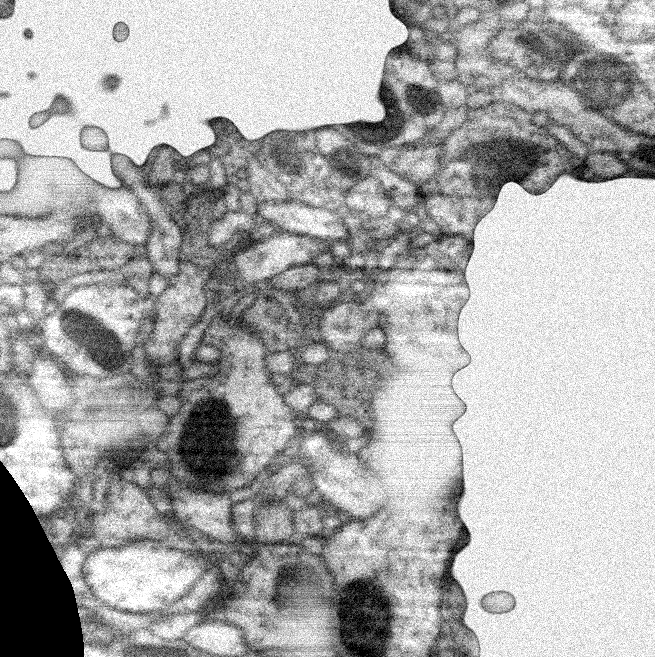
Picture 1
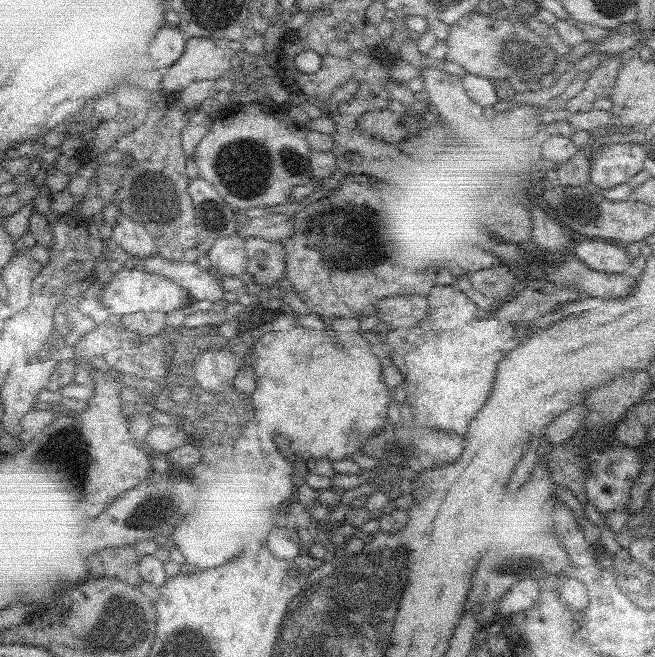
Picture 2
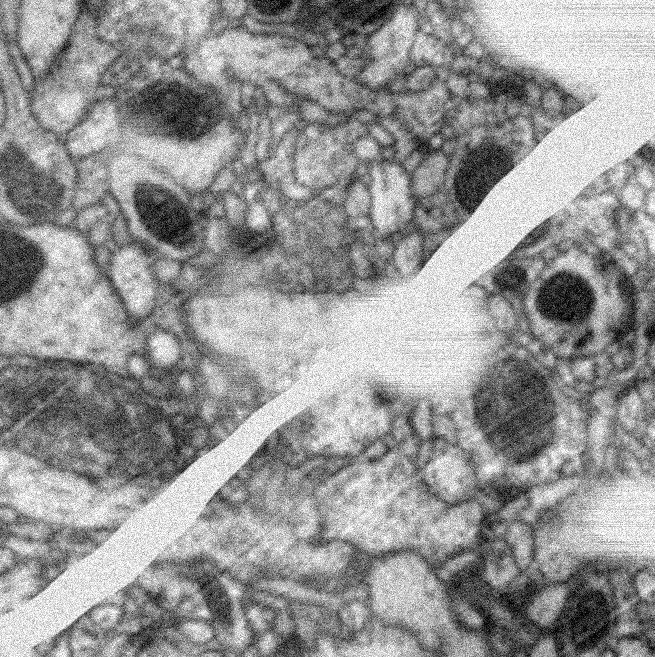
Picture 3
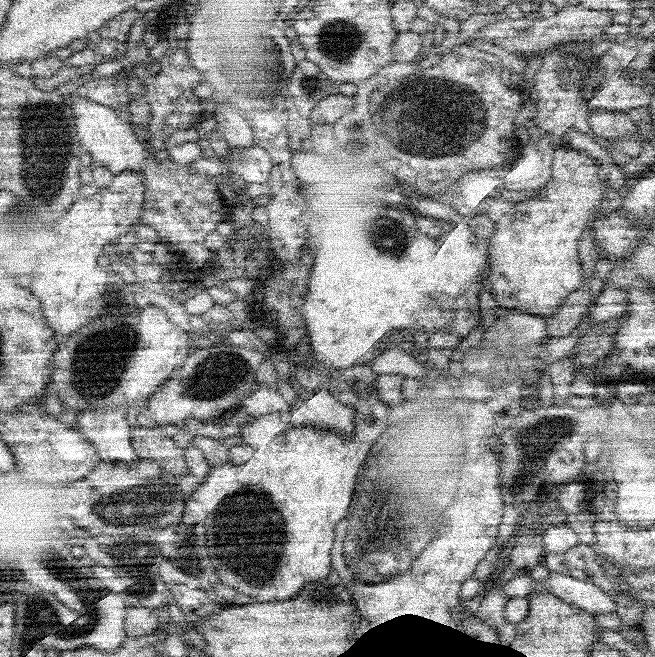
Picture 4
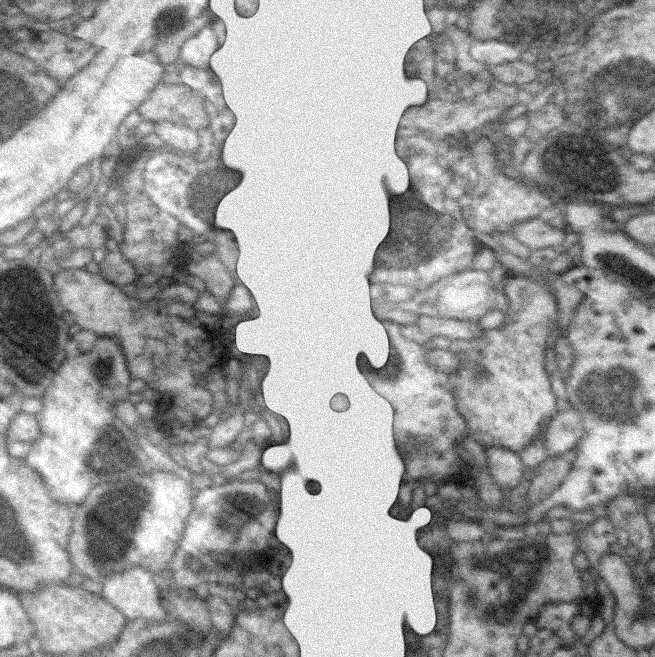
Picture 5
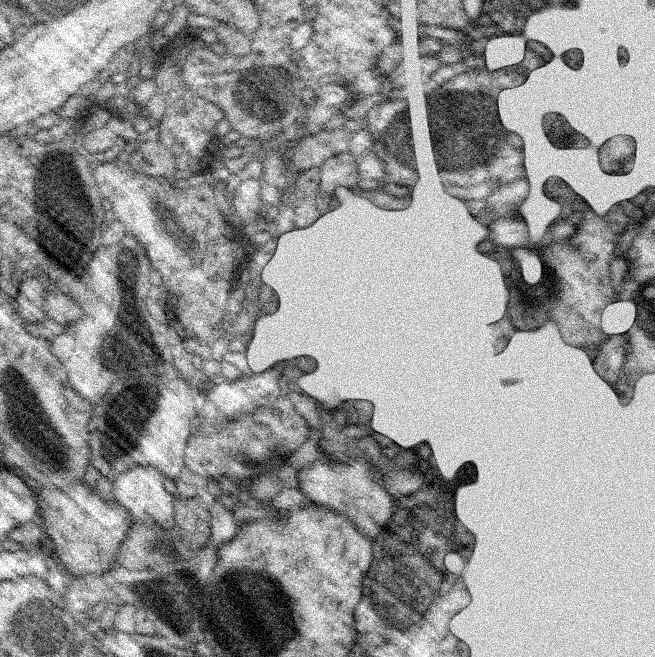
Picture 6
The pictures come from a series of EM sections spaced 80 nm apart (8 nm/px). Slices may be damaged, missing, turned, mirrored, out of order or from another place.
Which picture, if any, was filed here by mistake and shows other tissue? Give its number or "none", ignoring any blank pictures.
none

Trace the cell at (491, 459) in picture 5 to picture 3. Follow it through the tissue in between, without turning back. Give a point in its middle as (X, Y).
(306, 521)

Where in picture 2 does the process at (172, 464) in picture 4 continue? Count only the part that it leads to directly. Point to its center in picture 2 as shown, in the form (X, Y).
(121, 564)

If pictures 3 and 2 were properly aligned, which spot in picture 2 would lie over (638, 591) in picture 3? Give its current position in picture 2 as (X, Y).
(554, 157)

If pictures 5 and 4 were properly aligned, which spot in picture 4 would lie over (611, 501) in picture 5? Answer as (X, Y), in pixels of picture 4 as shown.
(630, 390)

